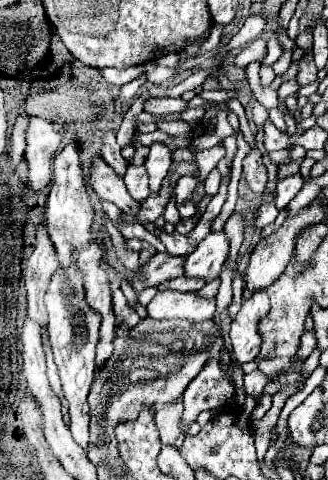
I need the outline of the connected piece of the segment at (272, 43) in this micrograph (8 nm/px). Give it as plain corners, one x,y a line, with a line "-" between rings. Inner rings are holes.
275,34
267,41
267,52
265,59
261,63
269,66
272,66
283,53
282,47

